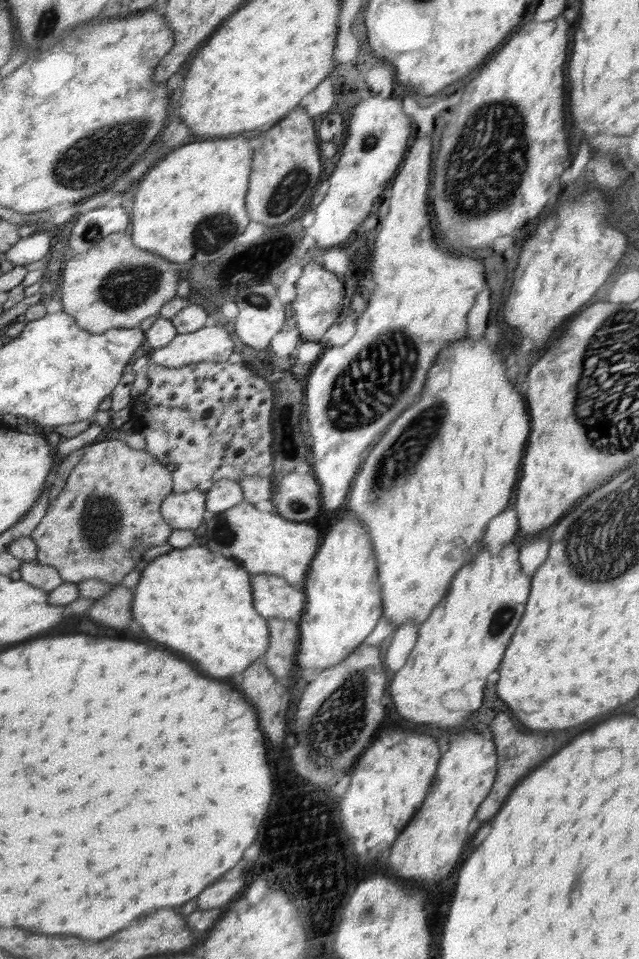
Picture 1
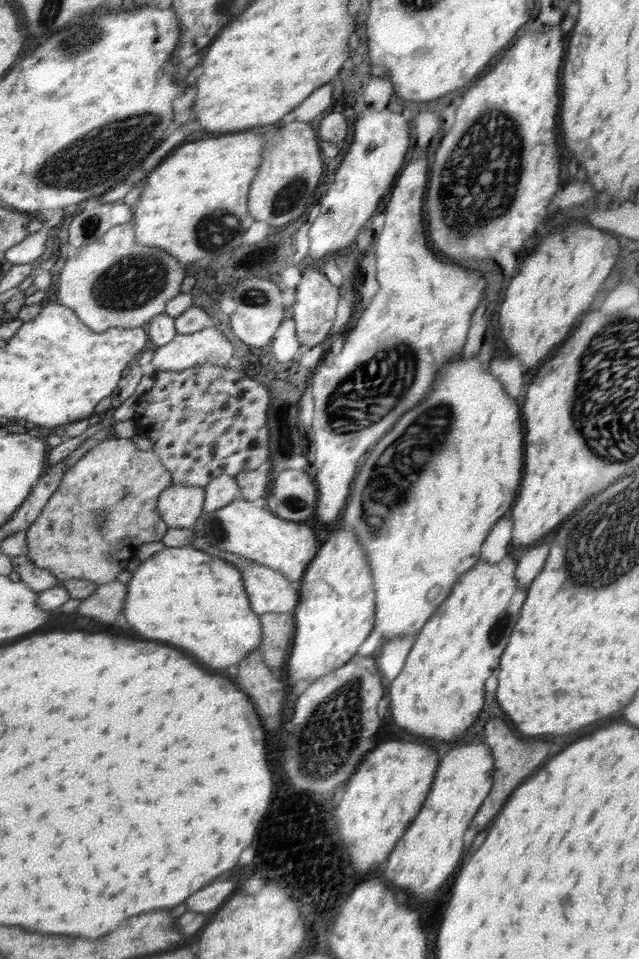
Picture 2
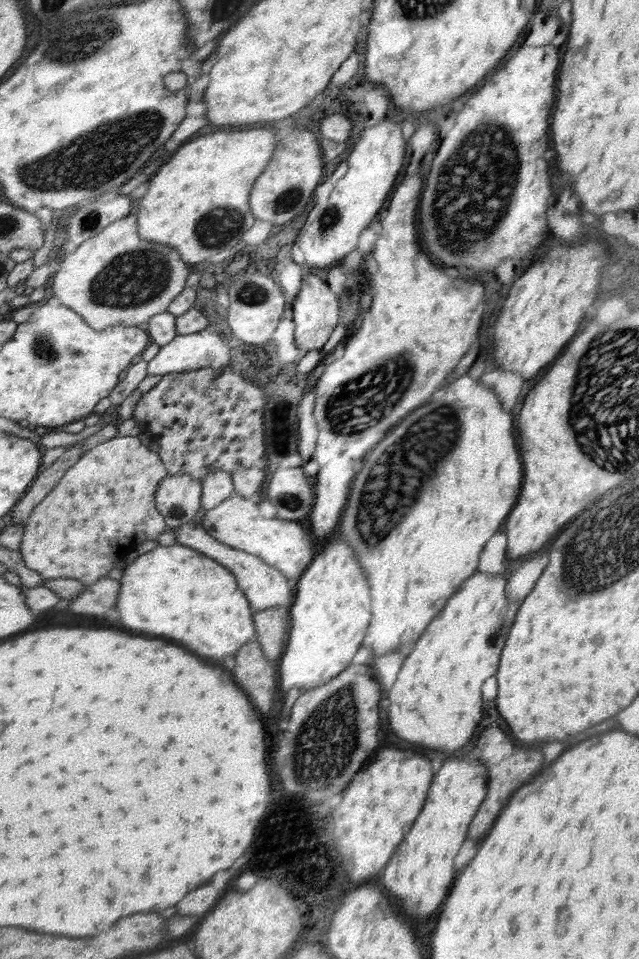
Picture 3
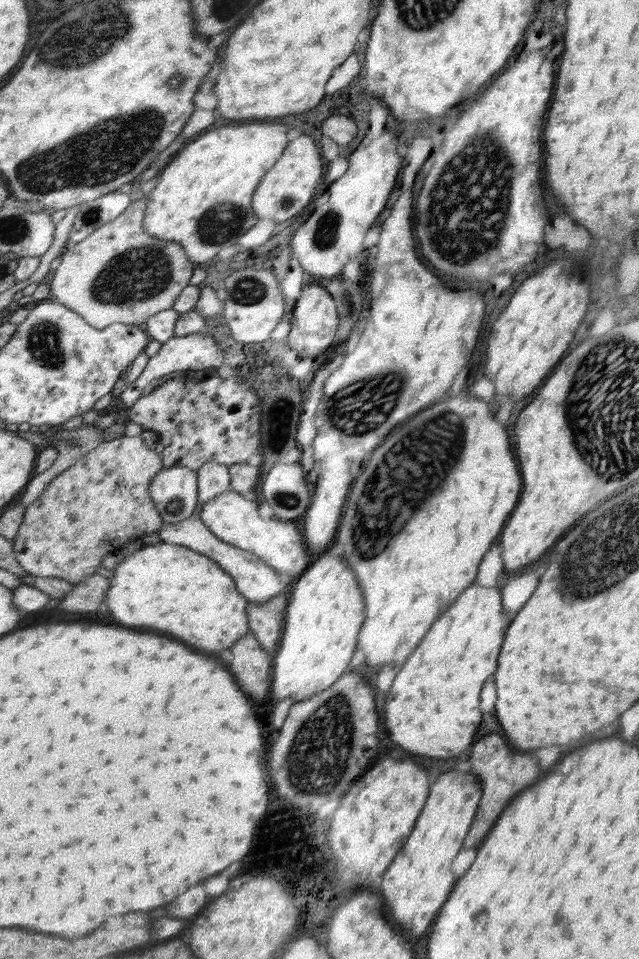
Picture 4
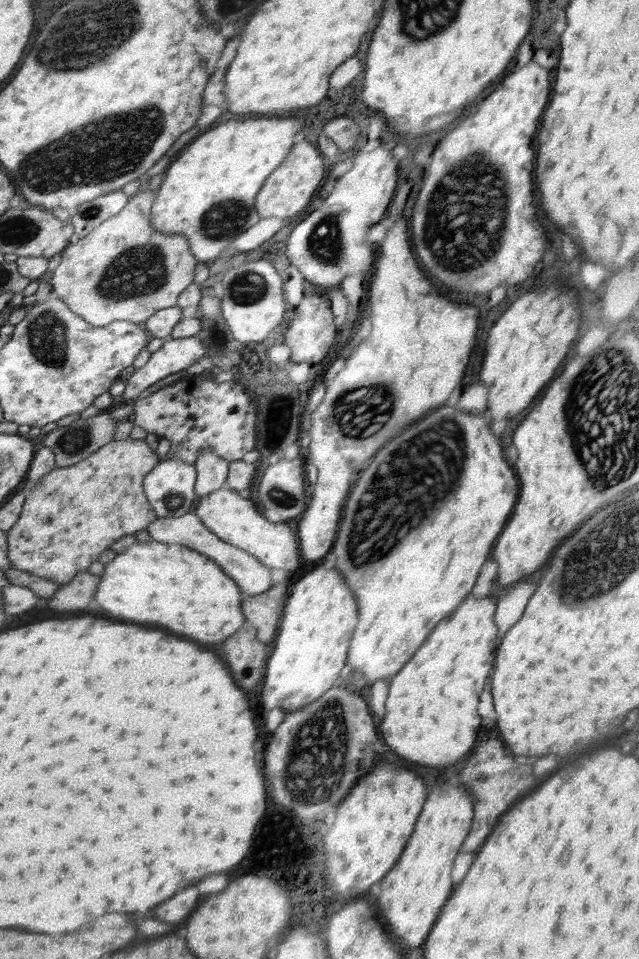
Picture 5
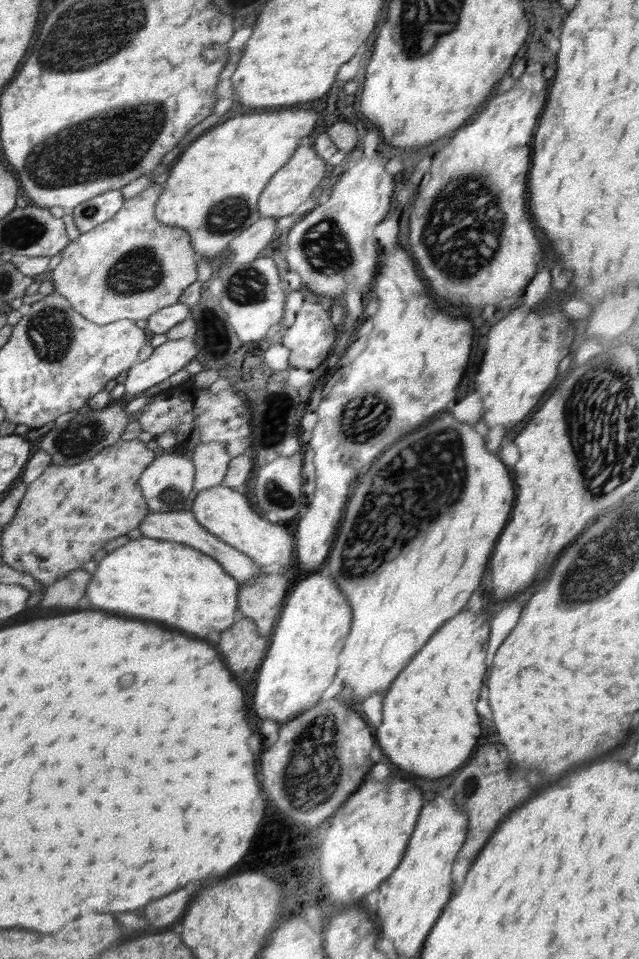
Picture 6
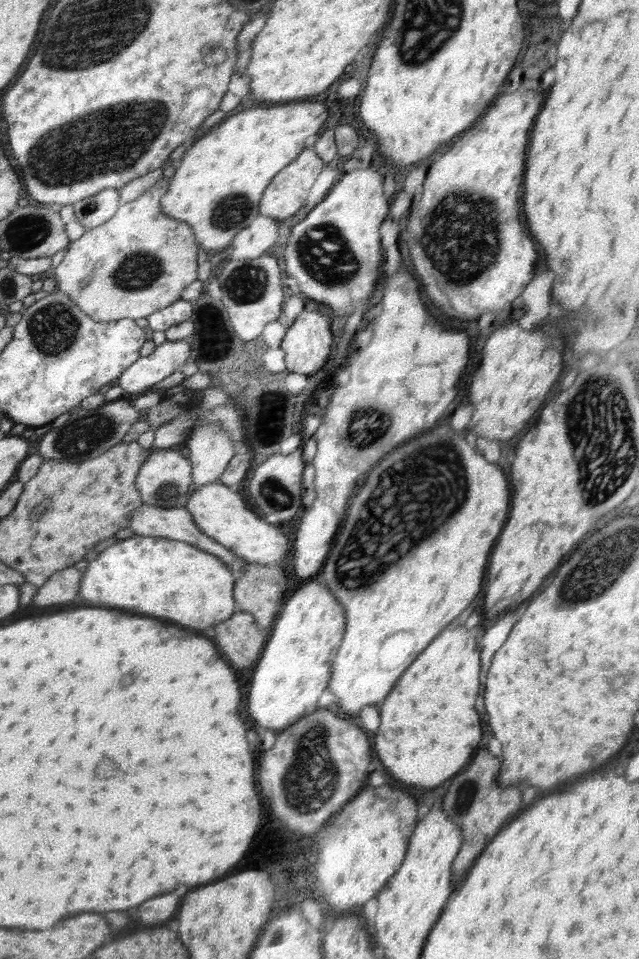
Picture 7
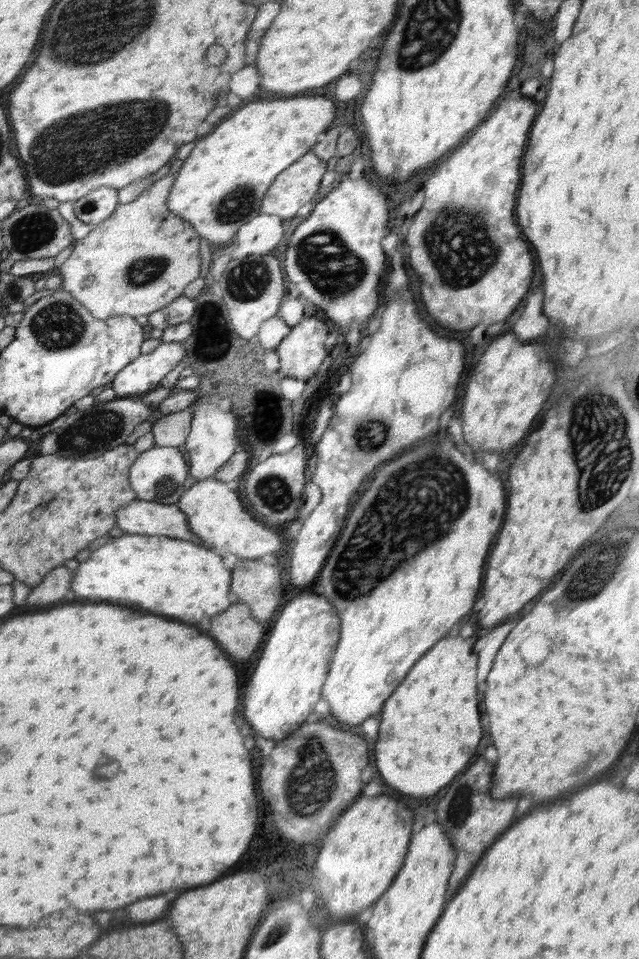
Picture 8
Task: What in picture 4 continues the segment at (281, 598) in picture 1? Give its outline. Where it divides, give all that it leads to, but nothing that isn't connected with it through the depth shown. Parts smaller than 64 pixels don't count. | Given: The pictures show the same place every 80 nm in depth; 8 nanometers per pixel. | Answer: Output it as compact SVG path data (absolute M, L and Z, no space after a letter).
M193 515L188 520L174 525L162 525L156 533L164 542L190 547L192 550L198 551L199 554L213 559L230 575L233 575L237 589L252 603L262 604L275 597L279 592L291 589L292 583L282 583L280 577L276 574L276 570L270 568L257 555L219 539L217 535L209 530L209 527L201 522L200 516Z

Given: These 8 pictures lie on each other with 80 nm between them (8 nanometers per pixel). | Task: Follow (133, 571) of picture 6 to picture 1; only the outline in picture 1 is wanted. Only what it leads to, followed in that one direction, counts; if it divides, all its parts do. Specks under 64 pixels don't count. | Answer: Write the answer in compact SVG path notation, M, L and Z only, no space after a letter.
M192 544L183 549L172 549L167 554L158 556L152 562L149 562L146 568L141 571L138 584L134 588L134 602L132 602L132 613L134 622L138 622L138 627L146 636L150 636L152 640L164 642L168 646L172 646L174 650L180 650L188 660L196 660L198 666L208 672L214 678L226 678L233 674L244 672L256 660L264 658L265 650L267 649L270 637L267 625L267 619L261 614L258 614L254 607L254 590L252 587L252 579L249 571L245 567L241 567L232 559L223 558L221 555L216 555L213 551L208 550L204 544Z

